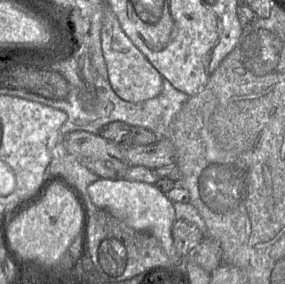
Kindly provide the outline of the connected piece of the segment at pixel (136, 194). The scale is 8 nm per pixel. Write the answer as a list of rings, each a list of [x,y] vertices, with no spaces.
[[[99,178],[91,183],[87,190],[96,207],[109,211],[129,227],[156,237],[172,264],[185,263],[185,258],[180,257],[176,251],[172,236],[172,226],[176,221],[173,202],[154,184],[128,179]]]

